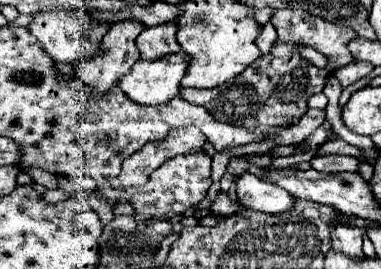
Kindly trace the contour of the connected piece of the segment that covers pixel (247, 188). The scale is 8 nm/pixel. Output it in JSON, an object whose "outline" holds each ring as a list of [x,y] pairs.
{"outline":[[[243,173],[235,179],[237,197],[243,207],[251,207],[263,213],[283,213],[293,205],[289,191],[279,185],[271,185],[251,173]]]}

